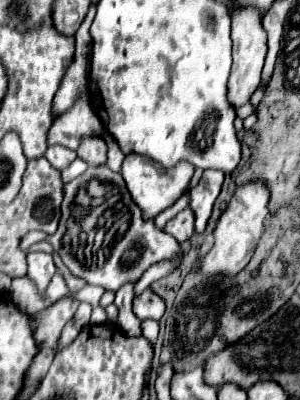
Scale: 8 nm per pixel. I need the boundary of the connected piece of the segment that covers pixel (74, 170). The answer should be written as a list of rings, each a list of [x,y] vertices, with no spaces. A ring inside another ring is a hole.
[[[77,157],[65,171],[61,171],[61,175],[63,175],[63,181],[67,183],[67,181],[71,181],[73,177],[79,177],[83,171],[87,169],[87,163],[81,159],[81,157]]]

